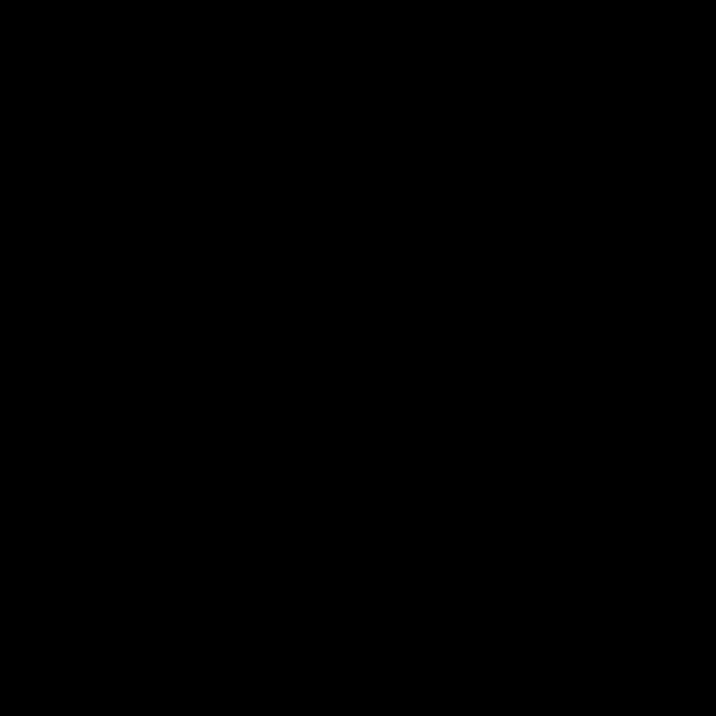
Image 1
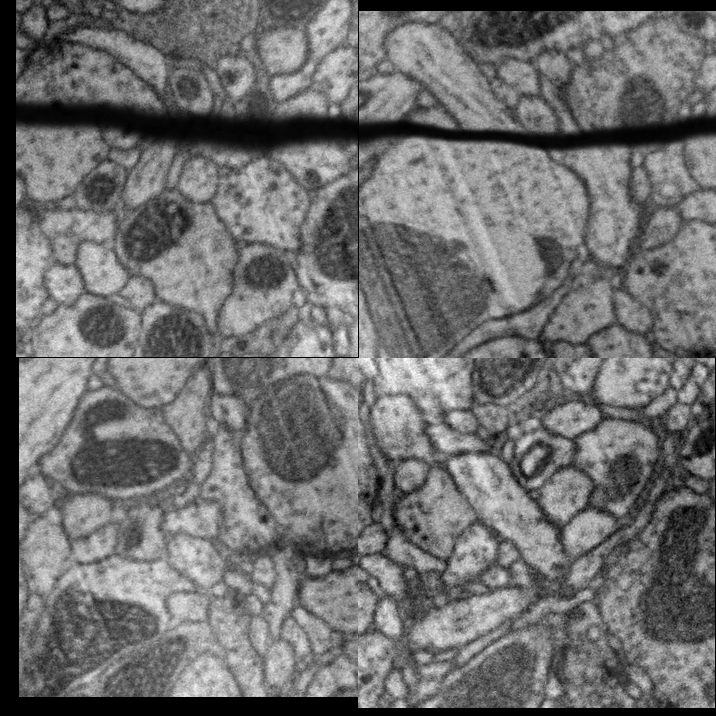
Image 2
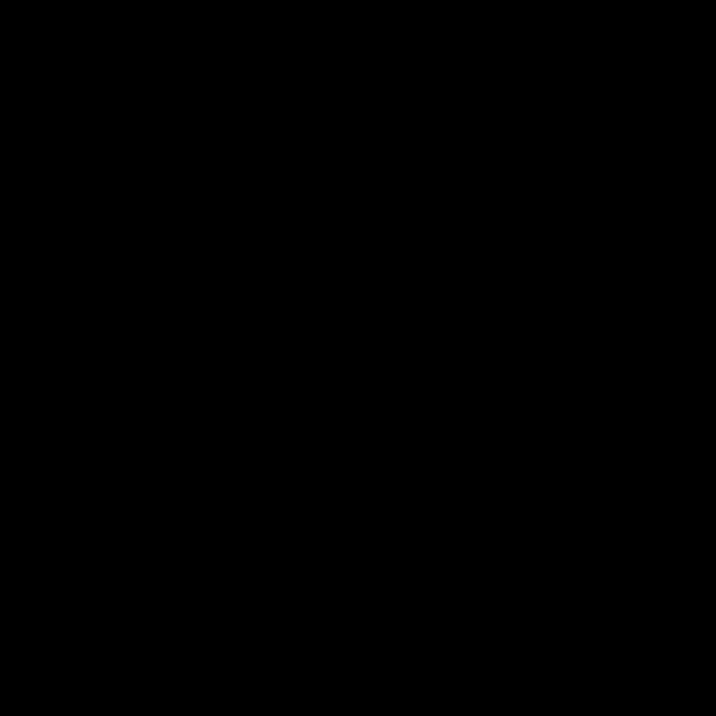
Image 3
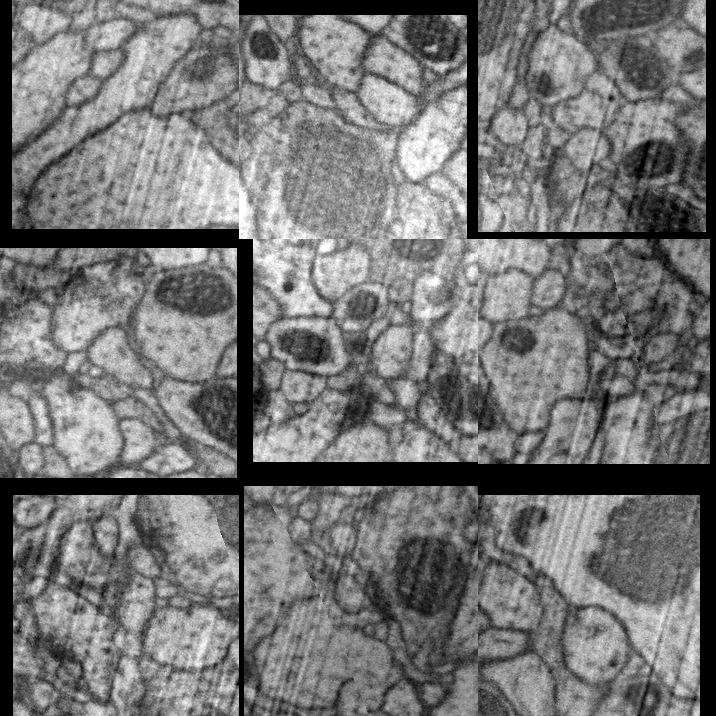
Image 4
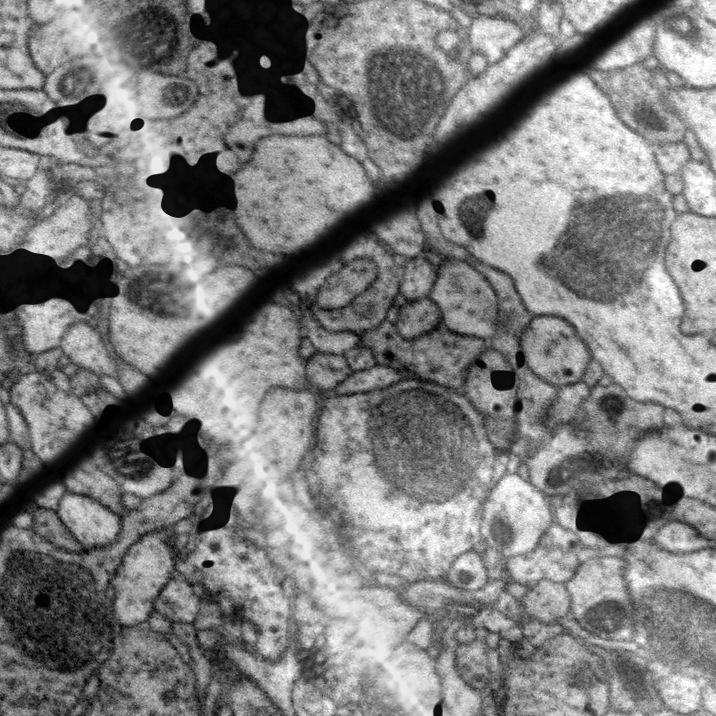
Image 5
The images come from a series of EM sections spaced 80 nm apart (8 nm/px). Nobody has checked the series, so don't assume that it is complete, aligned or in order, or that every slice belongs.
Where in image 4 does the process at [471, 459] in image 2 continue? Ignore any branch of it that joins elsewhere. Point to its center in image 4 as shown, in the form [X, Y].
[439, 129]

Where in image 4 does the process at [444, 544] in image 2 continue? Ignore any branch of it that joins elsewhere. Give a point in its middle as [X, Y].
[79, 558]

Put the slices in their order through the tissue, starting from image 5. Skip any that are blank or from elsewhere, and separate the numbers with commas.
5, 4, 2

